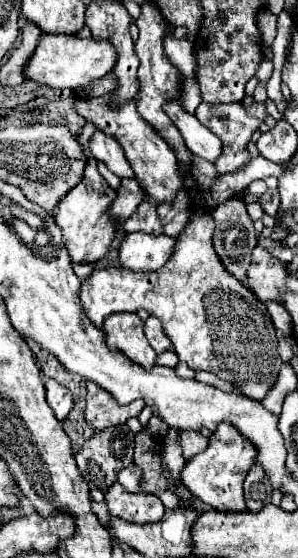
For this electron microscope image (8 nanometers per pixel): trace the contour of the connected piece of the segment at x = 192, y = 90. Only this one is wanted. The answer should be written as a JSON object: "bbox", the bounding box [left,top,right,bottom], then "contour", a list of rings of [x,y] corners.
{"bbox":[181,76,201,112],"contour":[[[183,76],[183,82],[181,82],[181,104],[187,112],[193,112],[199,104],[201,104],[201,96],[199,96],[199,86],[197,86],[197,80],[195,78],[185,78]]]}

